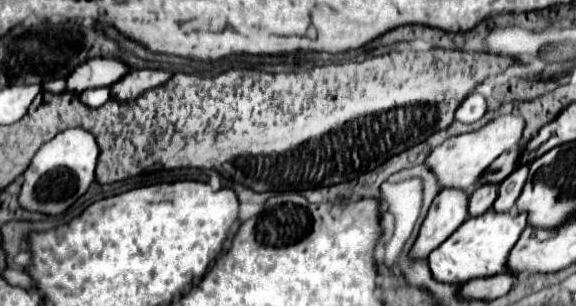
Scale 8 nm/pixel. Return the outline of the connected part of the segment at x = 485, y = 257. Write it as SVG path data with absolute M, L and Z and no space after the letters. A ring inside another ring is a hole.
M486 211L480 217L466 219L438 249L428 255L428 265L434 279L442 283L466 283L470 279L498 275L506 269L506 259L520 233L526 227L524 213Z

